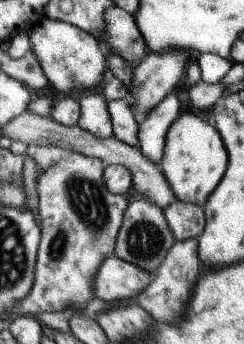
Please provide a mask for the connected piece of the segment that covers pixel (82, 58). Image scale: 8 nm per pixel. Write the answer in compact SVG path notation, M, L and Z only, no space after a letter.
M43 17L31 27L27 34L30 51L35 56L43 72L45 81L49 82L49 85L51 85L55 91L78 98L82 93L99 90L97 87L101 87L101 85L96 85L101 81L101 77L103 77L103 73L105 73L107 69L107 57L101 45L99 45L98 41L90 33L70 23Z

